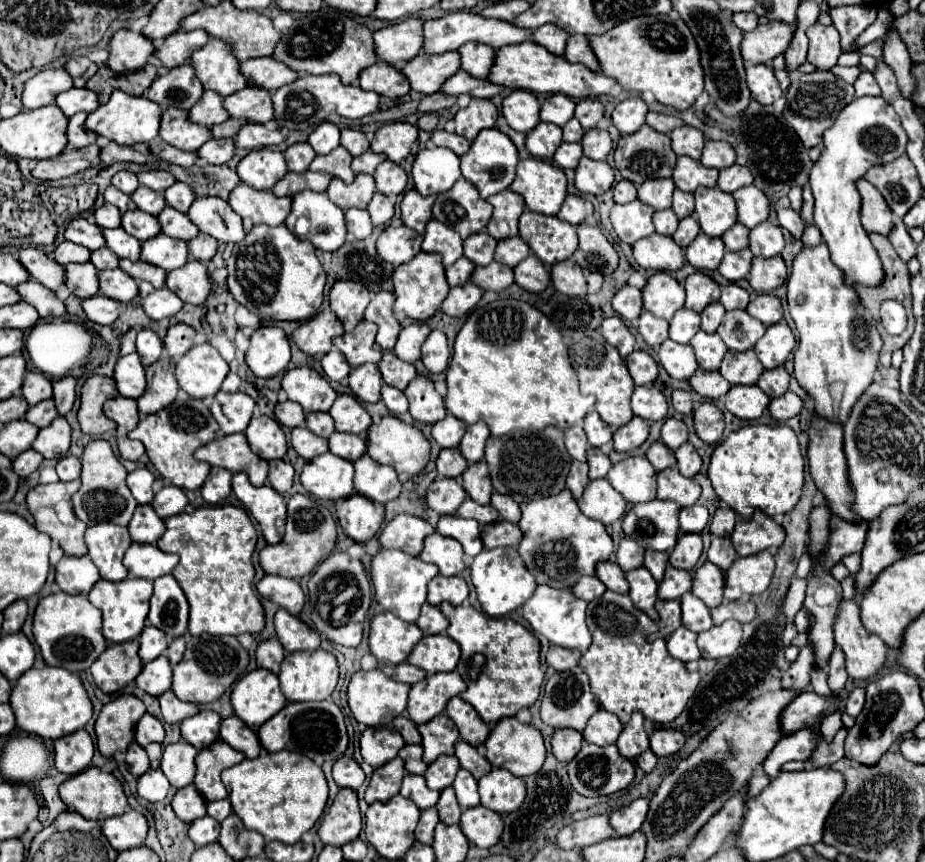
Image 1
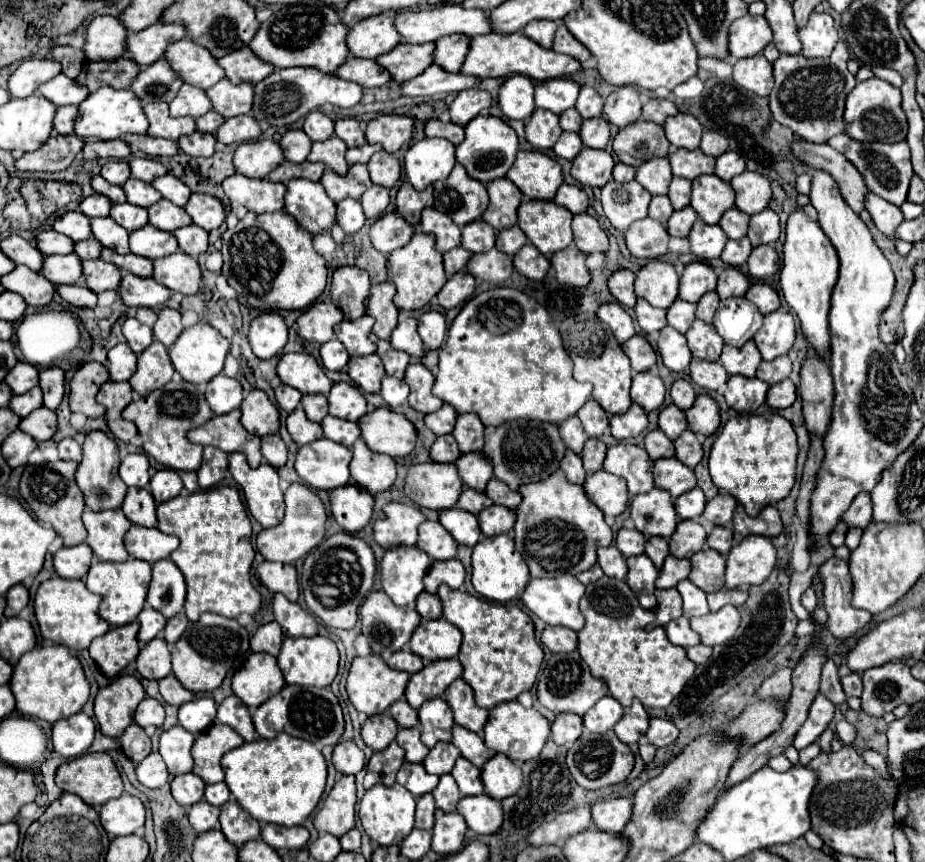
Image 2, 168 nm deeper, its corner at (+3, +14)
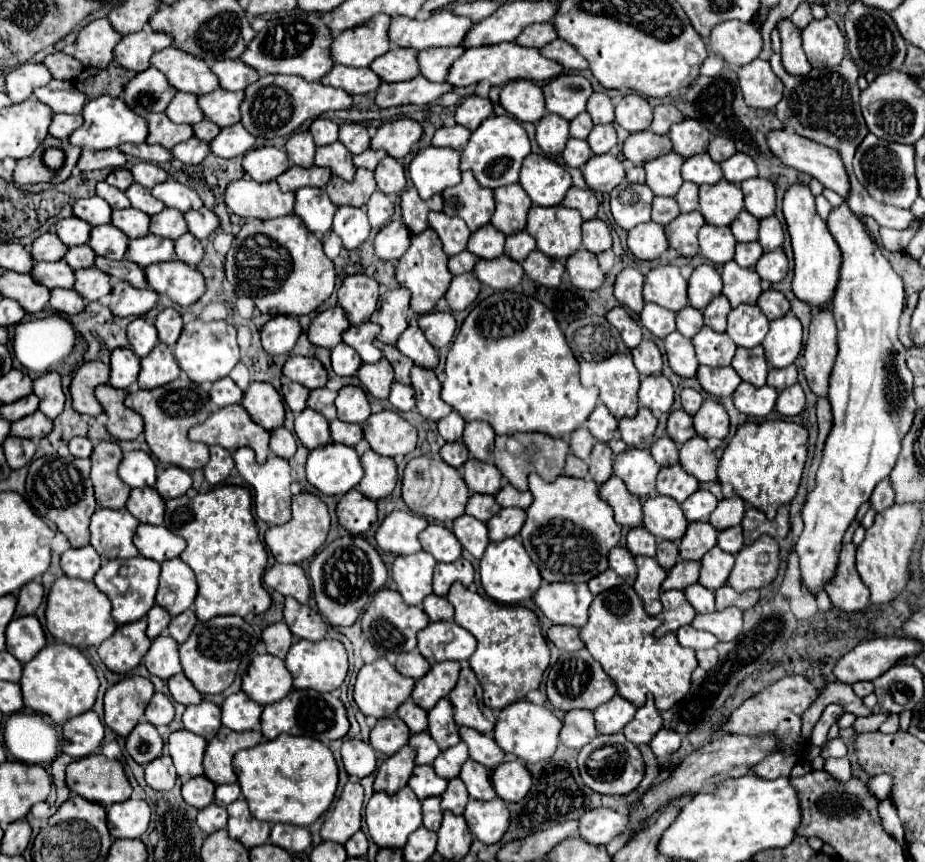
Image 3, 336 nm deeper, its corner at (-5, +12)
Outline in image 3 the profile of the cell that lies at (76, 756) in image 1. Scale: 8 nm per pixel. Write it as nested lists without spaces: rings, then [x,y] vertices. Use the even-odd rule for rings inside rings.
[[[94,710],[70,718],[64,724],[64,746],[62,750],[74,758],[84,758],[100,748],[104,738],[104,724]]]

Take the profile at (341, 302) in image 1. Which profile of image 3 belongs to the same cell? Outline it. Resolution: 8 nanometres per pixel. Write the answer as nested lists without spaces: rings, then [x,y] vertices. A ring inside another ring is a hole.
[[[364,274],[348,276],[338,290],[338,304],[344,308],[346,318],[354,326],[370,320],[372,312],[378,306],[378,298],[380,298],[378,282]]]

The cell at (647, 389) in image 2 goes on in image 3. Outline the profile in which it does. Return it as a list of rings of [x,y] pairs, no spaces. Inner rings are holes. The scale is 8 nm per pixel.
[[[646,376],[638,392],[640,404],[652,412],[670,412],[674,402],[674,388],[664,376]]]

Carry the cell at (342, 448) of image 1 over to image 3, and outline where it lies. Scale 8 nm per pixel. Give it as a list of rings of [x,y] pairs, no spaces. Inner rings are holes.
[[[338,418],[330,422],[330,432],[332,432],[334,442],[346,444],[346,446],[356,446],[356,442],[362,440],[362,426],[360,424],[348,424]]]

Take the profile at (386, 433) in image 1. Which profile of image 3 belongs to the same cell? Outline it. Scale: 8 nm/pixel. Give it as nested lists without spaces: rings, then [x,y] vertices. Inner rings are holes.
[[[390,410],[372,414],[364,422],[362,432],[370,448],[380,456],[406,456],[416,448],[416,428]]]

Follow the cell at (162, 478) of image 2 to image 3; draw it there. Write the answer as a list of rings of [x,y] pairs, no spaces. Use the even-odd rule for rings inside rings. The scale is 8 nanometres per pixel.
[[[170,466],[166,468],[160,476],[158,476],[158,482],[156,482],[156,490],[158,494],[164,498],[164,500],[170,500],[170,498],[178,498],[182,494],[186,494],[192,486],[192,478],[186,470],[182,468],[176,468],[176,466]]]

